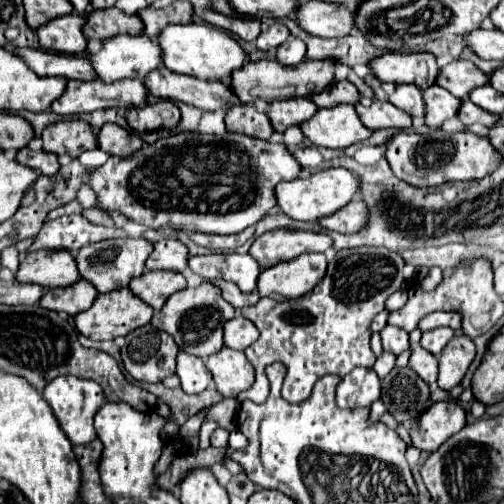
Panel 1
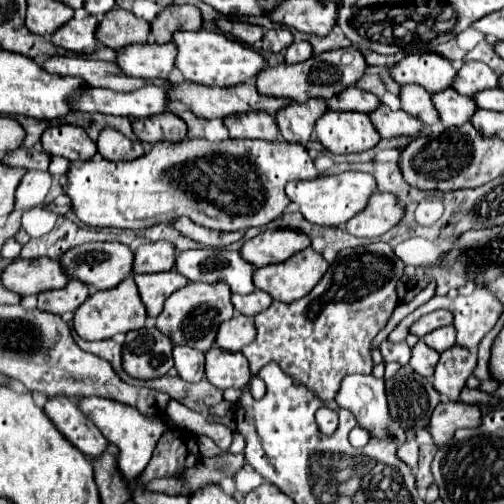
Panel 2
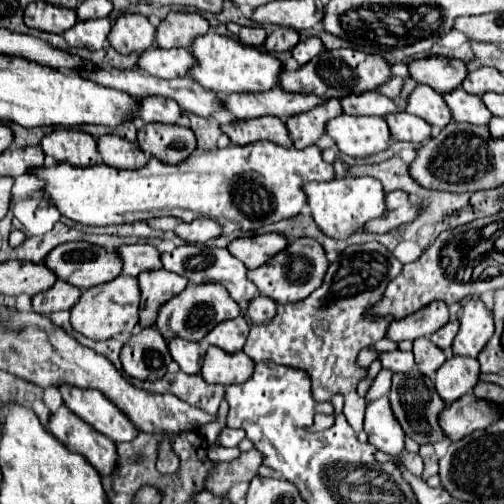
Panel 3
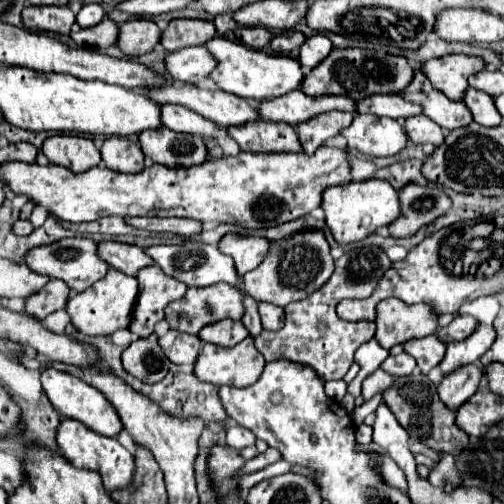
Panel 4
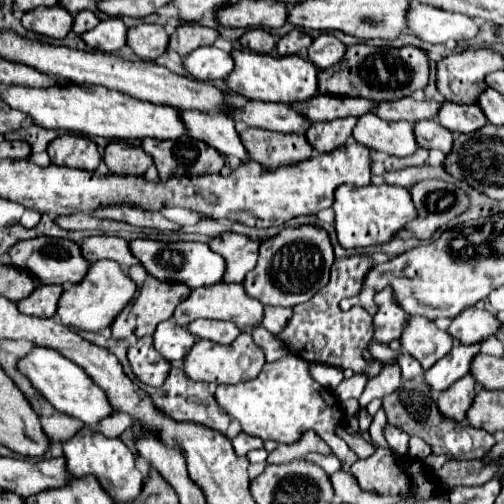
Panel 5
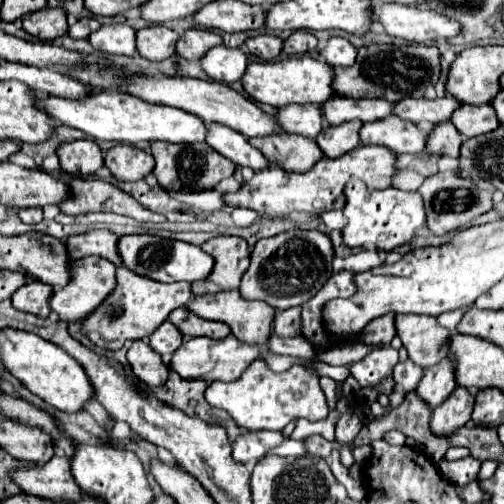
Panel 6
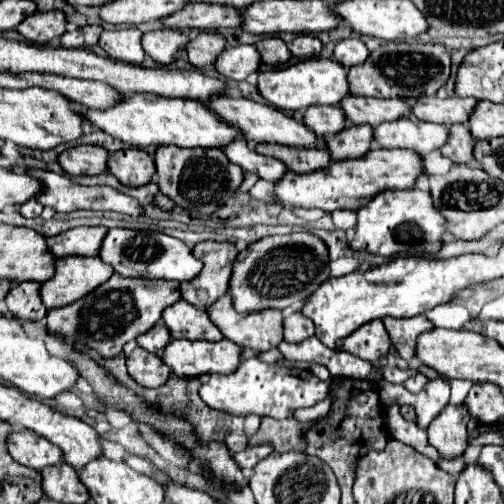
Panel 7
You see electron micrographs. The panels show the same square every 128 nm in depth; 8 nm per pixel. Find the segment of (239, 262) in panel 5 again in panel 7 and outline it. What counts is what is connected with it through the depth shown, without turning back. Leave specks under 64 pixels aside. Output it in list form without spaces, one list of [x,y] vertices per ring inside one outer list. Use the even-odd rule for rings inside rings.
[[[198,242],[192,254],[204,262],[204,268],[196,278],[180,282],[180,292],[186,302],[204,310],[226,294],[238,250],[232,242]]]

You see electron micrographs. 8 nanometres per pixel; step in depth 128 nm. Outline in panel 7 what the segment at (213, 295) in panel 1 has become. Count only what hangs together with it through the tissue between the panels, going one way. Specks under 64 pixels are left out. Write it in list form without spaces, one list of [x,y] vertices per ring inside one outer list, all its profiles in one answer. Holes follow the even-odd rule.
[[[224,294],[208,308],[208,314],[220,332],[238,346],[252,350],[272,350],[284,340],[284,318],[280,310],[238,314],[232,308],[230,296]]]

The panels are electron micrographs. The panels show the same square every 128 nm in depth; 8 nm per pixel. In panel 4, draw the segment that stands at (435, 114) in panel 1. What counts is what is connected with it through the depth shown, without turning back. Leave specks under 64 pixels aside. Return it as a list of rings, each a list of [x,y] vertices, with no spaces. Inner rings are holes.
[[[468,88],[464,96],[464,104],[468,104],[474,122],[480,122],[482,126],[498,126],[502,122],[502,116],[494,104],[494,98],[486,92],[480,92],[476,88]]]

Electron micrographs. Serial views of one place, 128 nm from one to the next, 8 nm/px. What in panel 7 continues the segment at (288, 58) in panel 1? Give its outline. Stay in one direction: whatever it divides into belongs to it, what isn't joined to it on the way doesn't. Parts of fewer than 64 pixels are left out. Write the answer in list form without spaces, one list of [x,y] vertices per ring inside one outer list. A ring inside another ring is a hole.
[[[350,38],[342,40],[334,48],[334,60],[344,64],[344,66],[354,66],[354,64],[364,64],[366,58],[370,56],[370,50],[360,38]]]

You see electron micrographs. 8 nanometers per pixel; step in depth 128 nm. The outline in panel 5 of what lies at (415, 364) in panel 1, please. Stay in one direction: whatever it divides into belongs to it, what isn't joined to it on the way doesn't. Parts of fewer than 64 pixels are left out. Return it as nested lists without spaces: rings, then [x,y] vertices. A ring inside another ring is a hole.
[[[410,316],[402,332],[402,350],[414,356],[424,370],[452,350],[452,336],[424,316]]]

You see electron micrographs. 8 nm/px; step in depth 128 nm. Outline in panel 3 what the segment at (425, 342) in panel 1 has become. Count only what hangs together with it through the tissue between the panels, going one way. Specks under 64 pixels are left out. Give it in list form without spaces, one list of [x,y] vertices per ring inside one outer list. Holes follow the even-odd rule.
[[[450,320],[446,326],[442,326],[438,332],[434,332],[430,336],[430,340],[434,344],[438,344],[438,348],[442,348],[448,354],[450,352],[450,346],[452,346],[452,340],[458,334],[458,330],[460,330],[460,322],[458,320]]]

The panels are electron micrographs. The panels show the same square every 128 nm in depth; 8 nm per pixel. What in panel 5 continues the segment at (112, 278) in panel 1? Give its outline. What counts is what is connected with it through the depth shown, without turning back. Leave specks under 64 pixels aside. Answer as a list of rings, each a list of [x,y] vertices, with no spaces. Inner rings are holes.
[[[38,236],[32,240],[22,240],[14,244],[8,250],[10,264],[30,272],[40,284],[60,284],[60,286],[70,286],[76,284],[84,278],[88,272],[88,262],[80,256],[80,246],[72,240],[62,240],[62,238],[50,238],[50,236]]]

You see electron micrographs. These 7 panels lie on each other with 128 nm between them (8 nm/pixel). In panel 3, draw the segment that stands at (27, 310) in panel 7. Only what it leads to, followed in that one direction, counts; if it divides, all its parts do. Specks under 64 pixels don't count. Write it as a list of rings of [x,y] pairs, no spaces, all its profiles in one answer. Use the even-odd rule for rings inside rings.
[[[56,280],[56,284],[52,288],[36,294],[32,298],[32,308],[44,316],[58,312],[58,310],[70,310],[78,302],[80,294],[82,292],[76,290],[72,284],[68,284],[64,280]]]

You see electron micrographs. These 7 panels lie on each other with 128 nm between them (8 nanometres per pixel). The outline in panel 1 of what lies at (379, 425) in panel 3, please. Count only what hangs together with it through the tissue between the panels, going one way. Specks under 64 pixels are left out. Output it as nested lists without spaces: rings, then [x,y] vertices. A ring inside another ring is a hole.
[[[354,368],[336,386],[340,408],[370,408],[380,400],[380,378],[372,368]]]

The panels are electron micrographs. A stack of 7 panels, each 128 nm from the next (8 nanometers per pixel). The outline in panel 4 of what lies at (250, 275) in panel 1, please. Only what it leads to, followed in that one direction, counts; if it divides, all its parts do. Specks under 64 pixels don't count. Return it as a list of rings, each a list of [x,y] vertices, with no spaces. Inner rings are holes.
[[[186,242],[186,244],[178,244],[178,246],[148,246],[144,248],[144,254],[148,254],[154,264],[170,278],[176,278],[180,282],[184,282],[186,286],[196,286],[196,288],[204,288],[204,286],[212,286],[216,282],[228,282],[232,286],[242,288],[242,280],[236,274],[234,262],[230,256],[222,254],[216,246],[210,244],[202,244],[202,242]],[[244,294],[244,300],[246,300],[246,308],[248,308],[248,314],[244,314],[242,318],[242,324],[246,326],[246,330],[250,332],[250,336],[258,336],[262,332],[262,324],[260,324],[260,316],[258,316],[258,302],[254,302],[248,294]]]

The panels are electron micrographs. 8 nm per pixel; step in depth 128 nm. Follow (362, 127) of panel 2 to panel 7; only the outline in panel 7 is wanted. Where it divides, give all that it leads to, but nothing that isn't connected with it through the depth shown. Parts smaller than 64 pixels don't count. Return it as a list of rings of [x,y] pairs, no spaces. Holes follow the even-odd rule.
[[[422,120],[384,122],[374,130],[374,140],[380,148],[410,148],[418,154],[438,150],[448,140],[450,128],[446,124],[432,124]]]

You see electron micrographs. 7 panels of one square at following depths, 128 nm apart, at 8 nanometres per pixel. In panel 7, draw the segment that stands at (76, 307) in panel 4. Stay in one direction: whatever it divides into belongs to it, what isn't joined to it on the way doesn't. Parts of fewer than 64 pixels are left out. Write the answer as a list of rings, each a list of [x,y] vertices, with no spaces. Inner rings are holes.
[[[62,256],[56,258],[56,272],[52,280],[46,280],[40,284],[40,298],[46,308],[58,308],[72,300],[80,300],[80,296],[86,296],[92,292],[92,288],[100,286],[104,280],[112,276],[112,266],[104,264],[98,256]]]

